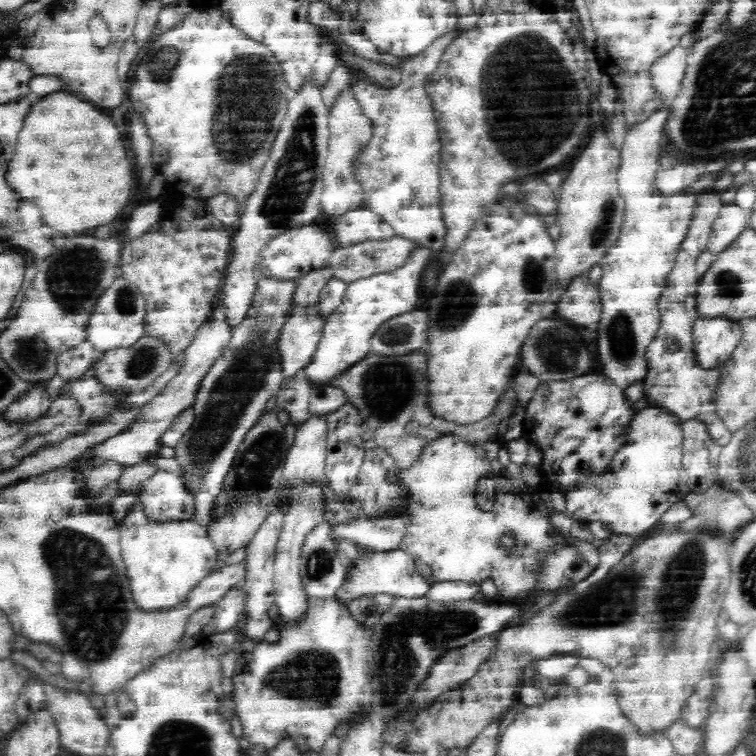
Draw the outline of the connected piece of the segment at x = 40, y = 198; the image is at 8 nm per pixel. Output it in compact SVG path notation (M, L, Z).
M64 91L44 96L28 110L24 118L14 156L8 163L5 176L8 186L38 206L46 226L62 234L70 234L67 238L82 235L84 230L92 226L98 228L104 226L104 222L118 220L130 202L134 182L134 168L128 160L122 135L123 132L116 128L114 120L110 120L87 101Z

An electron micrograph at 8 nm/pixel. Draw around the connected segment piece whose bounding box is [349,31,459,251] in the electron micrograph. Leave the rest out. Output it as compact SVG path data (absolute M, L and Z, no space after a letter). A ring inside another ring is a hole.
M454 31L434 40L432 44L419 55L404 60L401 66L401 81L391 89L382 89L377 84L355 80L350 85L353 100L360 106L362 115L370 124L370 136L356 156L350 160L350 168L354 168L354 178L362 186L363 205L371 209L385 223L388 223L394 235L412 242L417 247L430 248L432 251L442 251L447 244L448 227L444 220L443 207L440 204L441 187L441 143L439 124L432 107L432 100L427 97L425 84L427 78L438 68L446 49L459 34Z

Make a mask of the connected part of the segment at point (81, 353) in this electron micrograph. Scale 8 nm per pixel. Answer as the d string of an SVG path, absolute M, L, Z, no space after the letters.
M86 340L65 350L57 358L57 374L64 380L80 380L96 357L97 350Z

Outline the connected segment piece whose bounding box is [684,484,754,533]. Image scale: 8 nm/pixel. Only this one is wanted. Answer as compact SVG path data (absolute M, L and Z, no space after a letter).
M717 484L708 489L706 494L690 491L684 501L696 514L718 522L718 530L724 533L734 532L754 516L741 496L730 494Z

